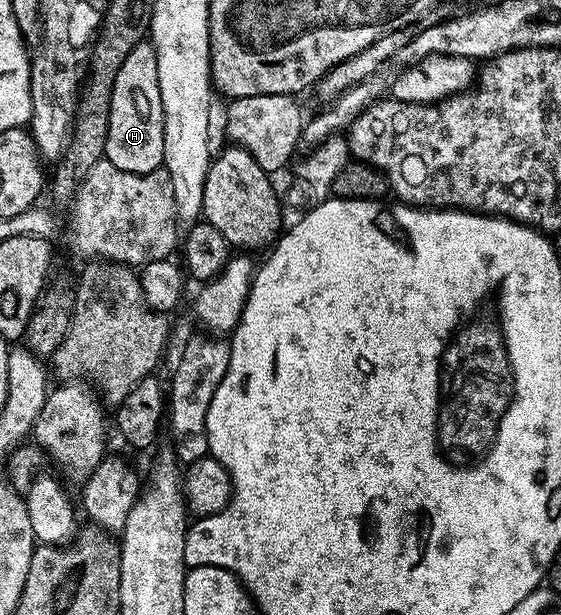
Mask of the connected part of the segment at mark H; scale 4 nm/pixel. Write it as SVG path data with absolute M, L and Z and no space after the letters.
M142 42L126 54L110 98L109 130L103 159L130 174L150 174L163 165L163 110L158 86L158 58L151 43Z

